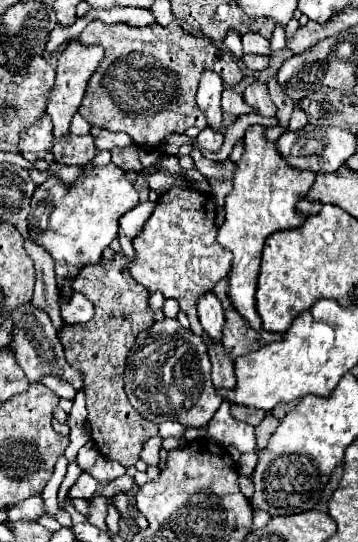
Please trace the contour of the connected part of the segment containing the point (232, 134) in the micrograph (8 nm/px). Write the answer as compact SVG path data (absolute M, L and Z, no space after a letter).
M252 113L252 115L240 115L230 127L226 127L222 149L220 149L218 153L208 153L203 150L202 154L212 161L226 161L228 155L230 155L230 151L234 149L234 145L236 145L238 141L242 141L244 129L246 129L248 125L254 125L254 123L262 123L264 127L274 127L274 125L278 123L278 119L276 119L276 117L262 117L262 115L254 115L254 113Z

